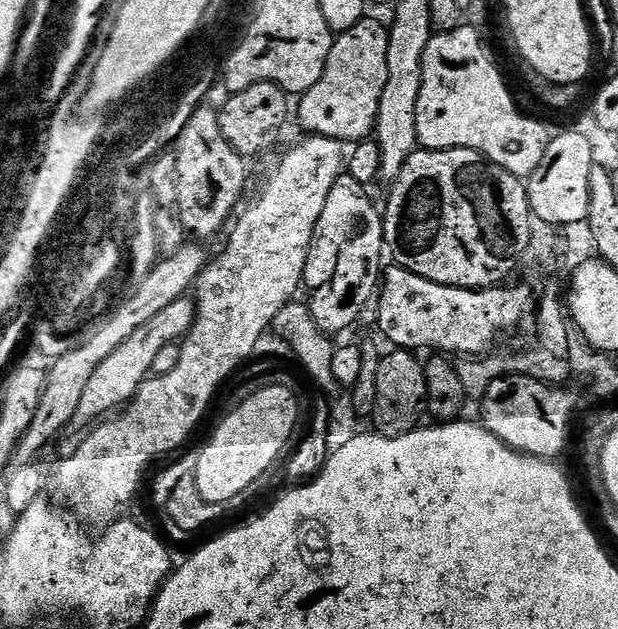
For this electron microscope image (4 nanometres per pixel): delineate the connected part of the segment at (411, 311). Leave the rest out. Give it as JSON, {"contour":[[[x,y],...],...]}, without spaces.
{"contour":[[[389,265],[384,268],[383,282],[379,287],[381,300],[377,327],[397,349],[430,347],[433,353],[444,353],[449,357],[481,357],[490,350],[488,347],[496,341],[497,335],[519,326],[529,311],[528,289],[509,286],[483,287],[480,291],[472,291],[466,287],[448,287],[435,281],[427,281],[402,267]]]}

